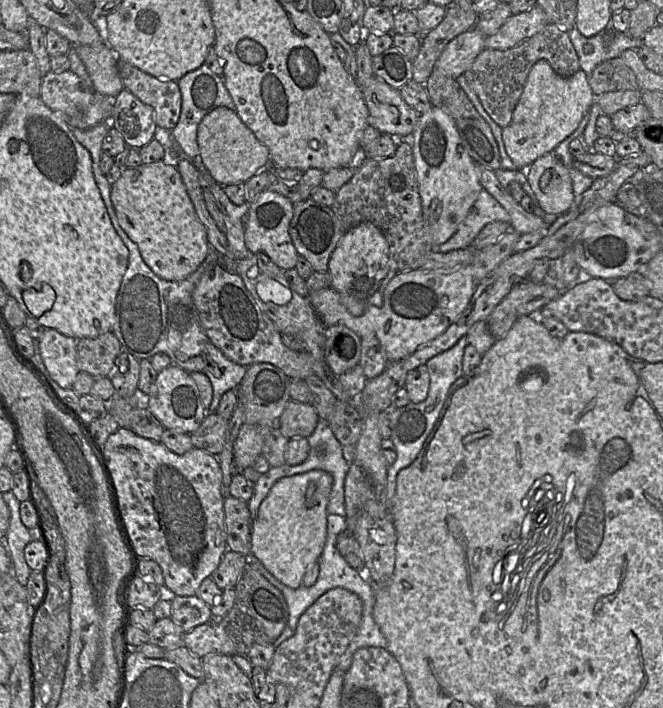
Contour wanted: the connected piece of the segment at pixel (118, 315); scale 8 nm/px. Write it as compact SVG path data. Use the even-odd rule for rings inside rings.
M111 120L100 122L88 129L70 127L76 139L90 152L92 170L96 184L101 192L110 220L115 231L128 249L128 265L123 275L116 297L114 323L111 332L119 340L122 351L127 351L138 361L150 359L154 354L163 352L169 356L171 363L188 373L200 372L208 377L212 386L212 400L208 413L216 411L222 395L237 389L247 367L229 360L205 334L193 303L193 291L206 267L210 264L223 264L223 256L209 247L208 254L201 265L186 278L167 281L157 276L144 262L139 248L121 228L111 201L112 185L100 168L102 141L111 128Z

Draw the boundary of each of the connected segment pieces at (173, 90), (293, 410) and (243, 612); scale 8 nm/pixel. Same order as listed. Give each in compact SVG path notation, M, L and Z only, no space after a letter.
M117 58L117 67L124 88L154 109L158 127L171 131L181 112L182 95L178 82L155 77L121 58Z
M290 399L276 426L288 439L296 436L308 437L314 431L319 419L311 404Z
M247 563L234 587L235 601L229 612L221 619L216 619L232 640L236 654L247 656L252 645L273 644L288 625L289 611L286 600L275 586L273 586L264 576L262 576L251 564Z

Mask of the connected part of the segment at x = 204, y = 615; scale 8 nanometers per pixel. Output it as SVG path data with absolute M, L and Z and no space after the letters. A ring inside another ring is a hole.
M175 595L172 601L170 618L186 633L198 625L209 622L212 617L211 606L195 596Z

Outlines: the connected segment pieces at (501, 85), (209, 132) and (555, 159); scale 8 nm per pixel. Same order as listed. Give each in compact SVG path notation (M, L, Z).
M548 23L541 31L510 49L484 49L465 71L464 75L470 88L479 97L490 117L500 127L504 128L511 122L513 111L522 95L529 72L533 65L541 59L546 60L553 70L562 77L572 76L580 70L579 57L570 39L569 32L554 23Z
M224 106L213 109L203 117L197 129L197 143L205 168L221 186L245 183L265 170L265 166L271 162L268 148L257 139L235 110Z
M554 152L537 158L526 169L526 175L543 211L561 215L572 206L574 193L570 169Z

